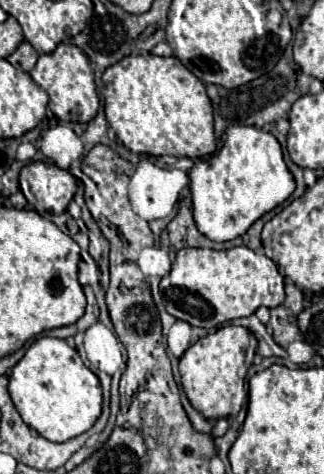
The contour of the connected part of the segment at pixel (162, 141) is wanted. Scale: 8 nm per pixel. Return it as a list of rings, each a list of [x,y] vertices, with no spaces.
[[[125,57],[103,73],[103,108],[117,139],[133,151],[153,157],[173,155],[199,159],[217,151],[213,107],[205,85],[177,57]]]

